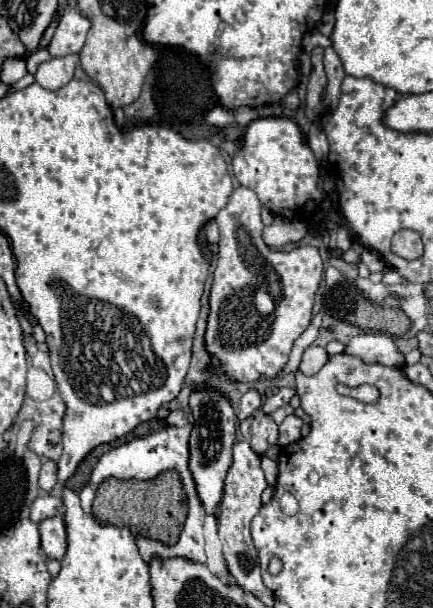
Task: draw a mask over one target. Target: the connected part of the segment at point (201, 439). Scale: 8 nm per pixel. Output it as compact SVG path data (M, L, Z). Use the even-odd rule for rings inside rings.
M211 390L193 392L189 406L195 422L189 438L189 470L193 474L195 490L205 508L205 514L217 514L219 502L223 500L225 476L233 464L231 448L235 444L235 412L225 396Z

